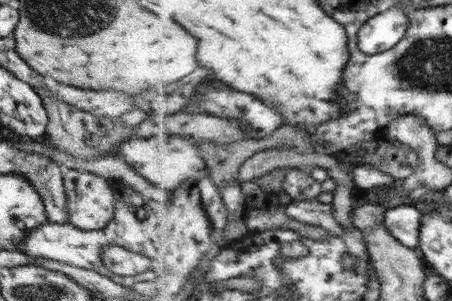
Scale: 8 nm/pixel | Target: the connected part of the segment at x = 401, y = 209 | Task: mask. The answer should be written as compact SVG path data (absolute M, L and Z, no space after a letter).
M391 205L385 213L383 221L387 231L399 243L413 249L419 249L421 236L422 211L412 206Z

